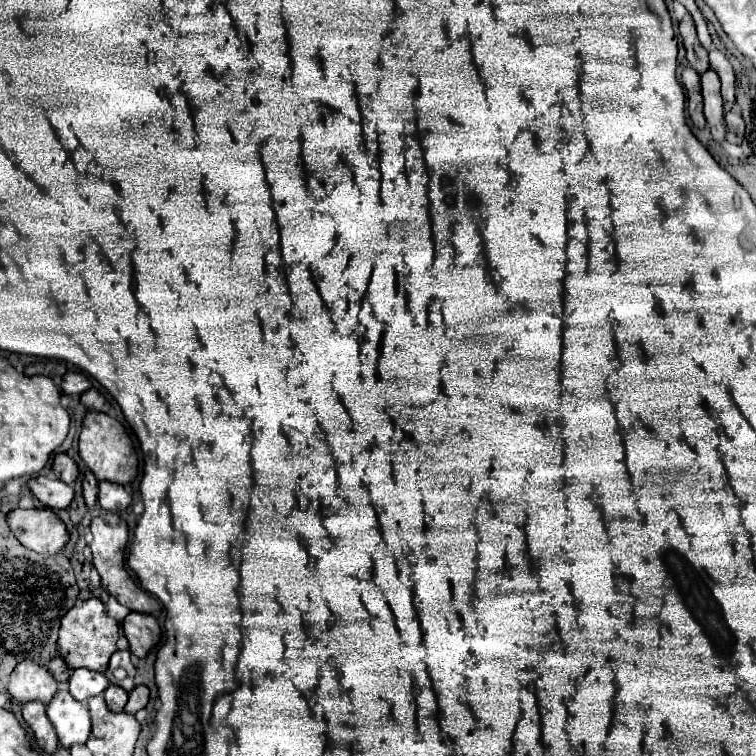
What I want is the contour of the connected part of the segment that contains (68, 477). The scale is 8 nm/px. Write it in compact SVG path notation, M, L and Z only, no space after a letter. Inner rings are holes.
M57 454L55 462L53 462L53 472L59 480L63 480L65 484L75 484L77 476L79 476L79 468L77 464L67 456L67 454Z

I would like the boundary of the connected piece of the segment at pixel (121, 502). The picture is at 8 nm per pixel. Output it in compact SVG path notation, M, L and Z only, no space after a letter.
M101 482L99 484L99 506L105 510L127 510L131 504L131 492L125 490L125 486L115 484L115 482Z

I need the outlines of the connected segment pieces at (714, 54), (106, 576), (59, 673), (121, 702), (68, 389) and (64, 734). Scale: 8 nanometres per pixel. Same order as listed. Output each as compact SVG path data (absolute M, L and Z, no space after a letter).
M719 50L709 52L709 62L711 62L711 68L717 72L717 76L721 80L721 96L723 96L723 102L725 102L725 110L729 112L733 102L735 102L735 74L733 74L731 62Z
M107 512L99 518L95 518L91 522L91 532L93 532L93 544L91 544L91 552L93 552L93 566L101 576L101 584L103 588L115 596L123 606L127 606L133 612L143 612L143 614L153 614L153 612L161 612L161 604L157 598L153 598L151 594L143 592L135 580L129 576L127 568L125 568L125 556L127 556L127 544L129 544L129 526L127 522L115 514L115 512Z
M53 658L51 664L49 664L49 672L53 672L53 678L55 678L57 682L63 682L63 680L67 680L67 676L69 676L69 666L65 664L63 658Z
M111 684L107 690L105 690L105 702L107 702L107 708L113 710L113 712L121 712L127 704L127 698L129 694L117 686L117 684Z
M67 372L63 376L61 390L71 396L71 394L83 394L91 386L93 386L93 382L91 382L91 378L87 374L83 374L83 372Z
M57 690L57 694L47 704L47 716L53 722L63 748L71 748L77 742L87 742L91 730L87 704L77 702L69 690Z

